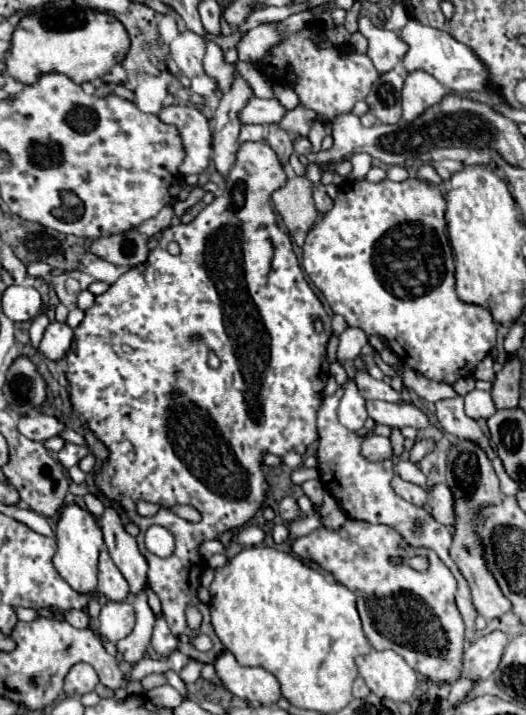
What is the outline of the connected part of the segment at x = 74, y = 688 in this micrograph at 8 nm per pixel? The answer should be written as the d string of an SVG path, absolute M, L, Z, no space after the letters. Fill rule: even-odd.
M79 662L79 664L75 664L75 666L69 670L69 674L65 676L65 692L67 692L67 696L81 698L83 694L91 692L97 682L99 682L97 672L95 672L89 664Z

